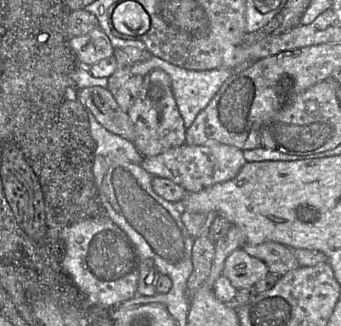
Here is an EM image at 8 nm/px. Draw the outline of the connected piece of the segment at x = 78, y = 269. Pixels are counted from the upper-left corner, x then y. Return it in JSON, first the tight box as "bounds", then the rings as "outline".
{"bounds":[63,215,140,308],"outline":[[[107,215],[83,219],[63,232],[64,269],[94,303],[115,308],[137,295],[140,258],[135,244]]]}

